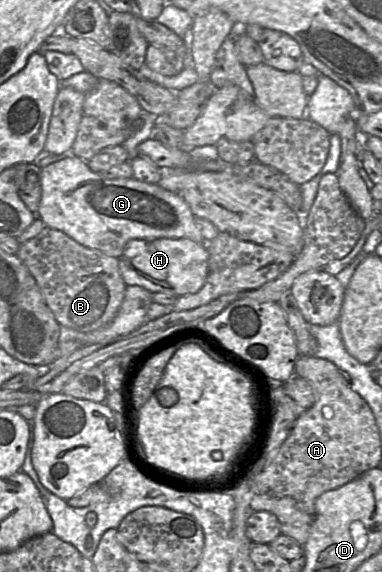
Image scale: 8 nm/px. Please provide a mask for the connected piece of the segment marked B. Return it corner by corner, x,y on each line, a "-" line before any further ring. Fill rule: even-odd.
45,225
37,236
19,245
16,256
35,279
60,326
89,333
106,327
113,321
126,288
118,258
85,247
65,233

